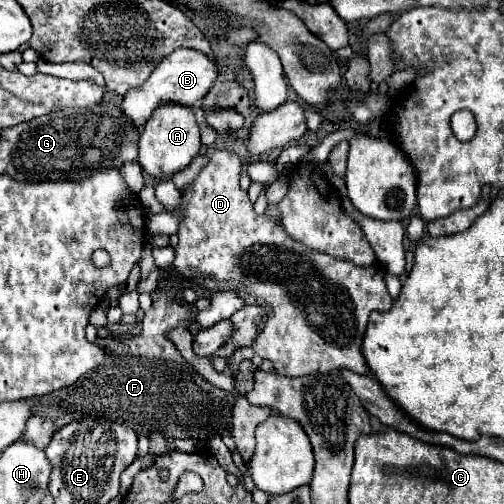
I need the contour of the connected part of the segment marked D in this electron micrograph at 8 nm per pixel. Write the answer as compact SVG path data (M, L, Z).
M216 150L212 156L210 156L210 162L208 166L204 166L198 174L198 178L186 188L186 192L182 194L182 202L178 208L184 210L184 218L180 222L180 228L178 228L178 246L174 248L176 250L176 258L174 258L174 268L184 274L184 278L188 278L196 288L202 288L202 290L208 290L212 294L216 292L222 292L222 290L228 290L228 292L234 292L238 294L244 304L260 304L266 314L268 314L268 324L266 328L256 336L252 348L254 352L260 356L260 358L268 358L272 360L274 368L348 368L356 374L368 374L370 370L366 370L366 362L362 360L362 338L364 338L364 330L366 330L366 322L368 322L368 316L370 312L374 310L388 310L392 306L394 300L388 294L386 290L386 284L384 284L384 268L378 266L378 264L372 264L372 266L356 266L352 264L350 260L340 260L340 258L334 258L330 254L324 254L320 250L312 250L312 248L306 248L304 244L292 240L286 232L284 232L284 226L280 224L280 220L268 216L268 214L256 214L254 212L254 204L248 200L248 194L240 188L238 184L238 178L240 178L240 160L234 152L226 152L226 150Z

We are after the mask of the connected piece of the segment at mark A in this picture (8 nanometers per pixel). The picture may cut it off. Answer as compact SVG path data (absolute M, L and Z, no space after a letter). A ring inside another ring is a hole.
M158 108L158 112L154 112L154 116L146 122L146 128L140 132L138 162L152 178L166 180L172 174L188 168L190 162L200 154L200 146L200 130L192 108Z

